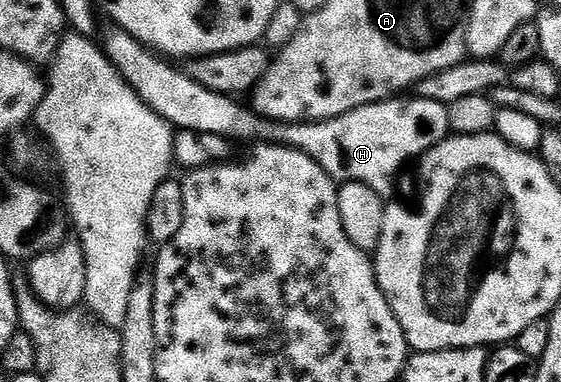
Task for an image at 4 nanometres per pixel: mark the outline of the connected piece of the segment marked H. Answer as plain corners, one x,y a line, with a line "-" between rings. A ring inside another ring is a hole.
117,27
111,28
111,33
106,37
104,52
107,59
118,68
118,74
127,81
140,95
148,107
152,107
169,125
173,125
175,130
200,131
208,135
220,135
227,139
238,141
250,141
249,143
265,143
267,145
287,145
293,149
303,149
329,177
335,182
345,183
355,181
364,183
372,187
384,199
390,199
394,193
394,180
398,177
398,172
409,163
413,157
421,158
429,149
435,149
441,141
445,141
451,136
450,110
445,105
429,101
417,95
411,96
411,101
406,99
391,99
388,101
377,101
371,105
360,107
356,111
348,111
336,119
327,121
310,121
307,123
287,123
285,121
269,121
261,113
255,113
253,108
241,105
241,100
233,97
225,97
216,91
208,91
208,87
200,87
196,79
192,79
181,68
173,69
169,60
163,59
153,49
146,48
142,42
137,41
131,33

